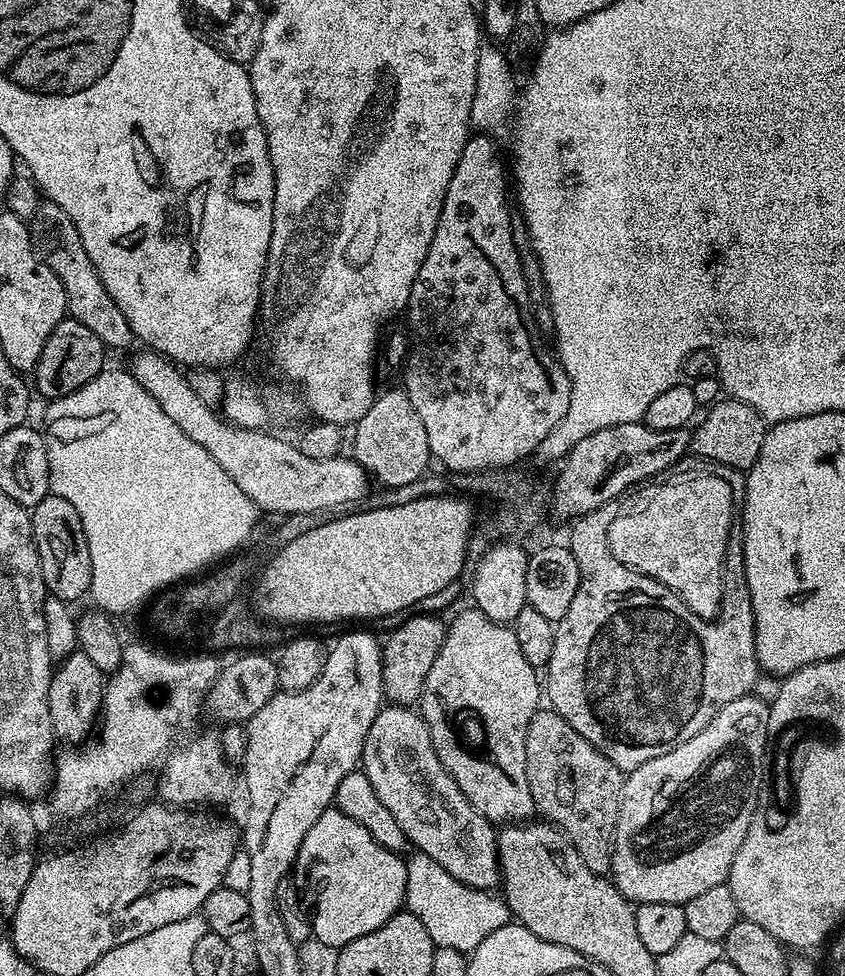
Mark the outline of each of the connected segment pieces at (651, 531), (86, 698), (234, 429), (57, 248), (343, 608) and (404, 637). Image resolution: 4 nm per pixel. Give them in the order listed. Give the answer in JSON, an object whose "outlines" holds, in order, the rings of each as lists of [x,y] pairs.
{"outlines":[[[[692,474],[687,478],[676,478],[673,484],[660,484],[648,492],[648,497],[641,502],[640,508],[633,512],[621,511],[610,522],[608,541],[610,550],[618,562],[632,568],[635,572],[654,578],[659,584],[665,584],[674,595],[682,598],[686,606],[703,620],[711,621],[719,616],[724,602],[724,555],[728,545],[728,535],[734,526],[732,507],[734,501],[730,486],[722,478],[703,474]]],[[[74,651],[55,665],[48,691],[50,722],[57,737],[64,742],[84,742],[93,735],[104,707],[105,673],[90,662],[82,651]]],[[[139,351],[132,356],[132,365],[130,365],[132,377],[154,398],[154,402],[158,402],[158,406],[162,406],[162,410],[166,410],[167,416],[174,421],[174,426],[178,426],[178,430],[182,430],[182,434],[186,434],[190,442],[198,442],[198,446],[202,446],[202,450],[206,450],[210,458],[214,458],[214,462],[218,462],[218,466],[222,466],[222,470],[226,470],[226,474],[230,474],[230,478],[238,482],[242,494],[246,494],[246,498],[254,501],[261,513],[314,512],[324,514],[327,508],[340,508],[343,504],[352,504],[367,494],[370,477],[356,459],[344,454],[323,458],[322,461],[308,458],[302,454],[300,447],[293,441],[291,444],[290,441],[283,440],[280,436],[271,436],[271,431],[239,428],[236,424],[227,423],[223,415],[218,414],[217,409],[206,406],[205,402],[194,394],[187,375],[173,361],[166,356],[161,356],[158,352]]],[[[43,201],[28,221],[28,233],[36,256],[46,262],[46,266],[49,266],[62,282],[62,288],[66,292],[68,316],[93,330],[109,349],[126,348],[133,344],[134,337],[129,323],[126,322],[125,315],[118,310],[117,303],[106,293],[106,288],[98,278],[98,272],[94,269],[86,248],[82,246],[81,238],[78,237],[78,230],[70,221],[70,216],[56,203]]],[[[449,495],[424,496],[421,500],[408,500],[393,508],[368,508],[365,512],[352,512],[337,520],[325,519],[281,548],[263,565],[264,577],[255,581],[256,592],[261,596],[261,610],[272,619],[269,621],[280,626],[376,620],[395,612],[407,613],[412,610],[407,608],[422,603],[427,596],[436,596],[443,588],[456,584],[467,558],[467,540],[474,517],[471,506],[464,501],[467,499]]],[[[412,616],[404,620],[382,644],[382,690],[385,701],[392,706],[412,706],[424,693],[426,674],[430,674],[430,666],[434,666],[434,658],[438,658],[438,650],[444,645],[445,621],[436,616]]]]}

